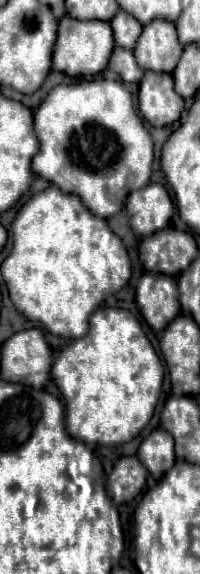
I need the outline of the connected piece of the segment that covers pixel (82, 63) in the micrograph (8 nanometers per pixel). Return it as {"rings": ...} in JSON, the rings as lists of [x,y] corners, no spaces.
{"rings":[[[64,16],[58,22],[58,42],[54,44],[52,70],[64,72],[72,78],[94,76],[108,66],[112,50],[114,50],[114,38],[112,38],[112,30],[110,30],[110,22],[80,21],[74,20],[70,16]]]}

